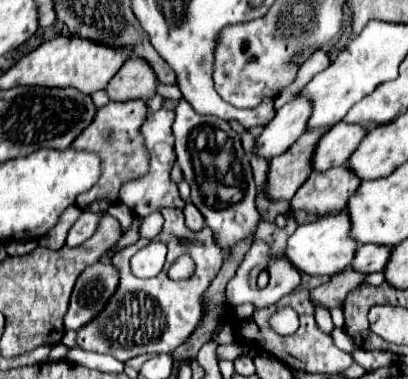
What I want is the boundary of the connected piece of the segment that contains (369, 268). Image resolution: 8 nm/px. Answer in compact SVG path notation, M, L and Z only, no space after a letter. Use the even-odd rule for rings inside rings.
M374 243L362 245L354 257L352 267L362 273L384 271L384 267L390 259L390 253L392 253L392 247L386 247L386 245L374 245Z

